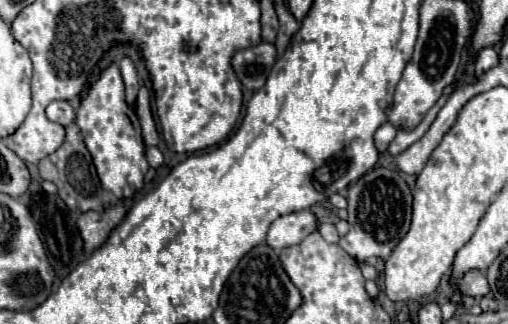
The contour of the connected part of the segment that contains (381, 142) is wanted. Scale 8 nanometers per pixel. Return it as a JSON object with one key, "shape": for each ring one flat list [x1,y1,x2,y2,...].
{"shape":[[386,121,386,123,384,123,384,125,374,133,376,149,384,153,384,151,386,151,386,147,388,147,388,143,396,137,396,133,398,133,398,131,396,131,396,127,394,127,390,121]]}

